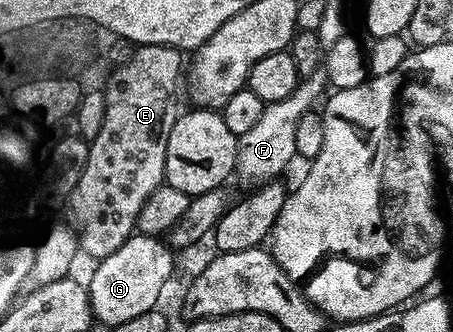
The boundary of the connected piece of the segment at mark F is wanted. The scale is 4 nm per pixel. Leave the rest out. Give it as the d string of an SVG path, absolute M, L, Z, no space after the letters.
M315 76L312 78L302 78L301 81L299 81L298 87L295 88L295 90L292 92L292 96L288 96L284 100L276 100L275 102L267 102L266 107L264 108L264 112L260 116L260 121L257 122L256 125L253 126L253 128L248 131L244 132L243 134L238 135L238 165L236 167L236 178L239 178L240 181L243 182L244 185L246 185L246 188L257 188L259 186L263 186L266 182L273 182L275 179L277 179L279 176L282 176L282 173L286 170L286 165L289 164L290 161L295 161L296 158L296 122L301 119L302 116L308 113L308 111L311 109L310 106L314 102L314 97L317 96L318 93L321 92L322 89L327 89L328 83L325 79L325 77L322 76Z

